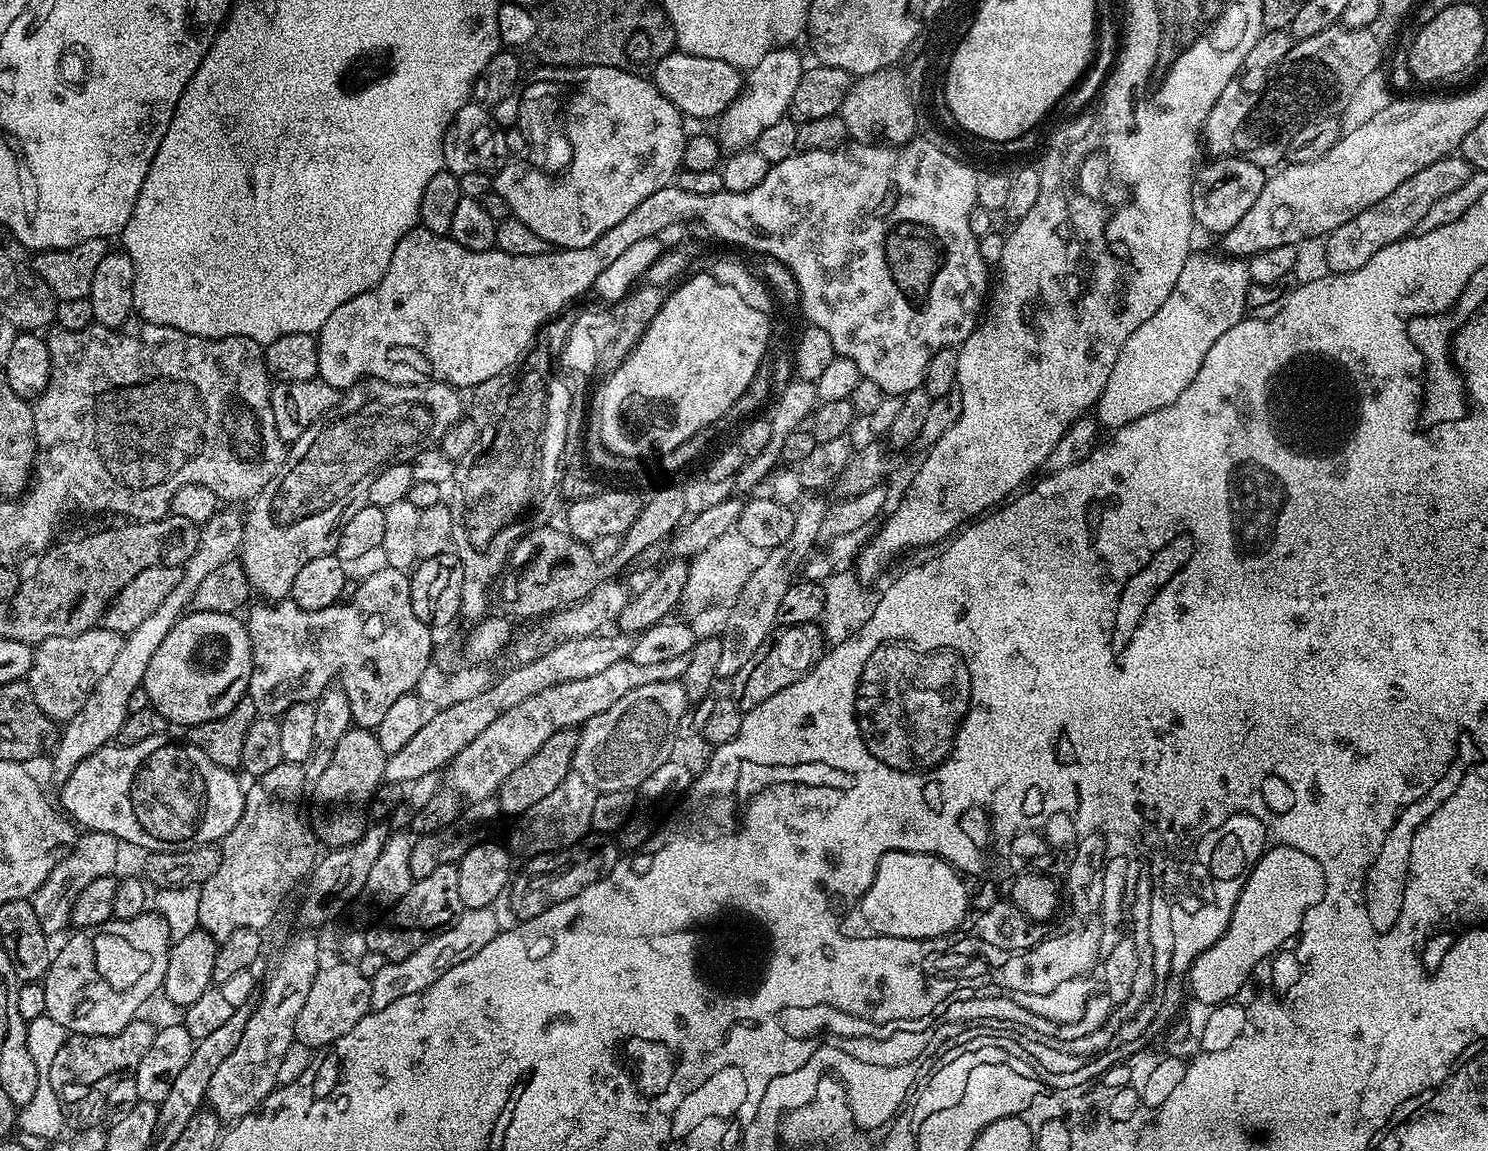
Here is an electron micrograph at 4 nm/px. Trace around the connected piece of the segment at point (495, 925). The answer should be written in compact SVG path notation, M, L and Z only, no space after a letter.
M495 907L465 908L454 926L418 946L418 950L414 950L410 958L385 964L382 970L371 978L373 1009L385 1008L390 1006L390 1002L398 1002L398 998L406 998L406 994L418 994L434 986L434 982L438 982L438 978L442 978L446 970L458 966L458 962L466 962L466 958L474 958L474 954L478 954L482 946L494 942L494 938L502 931L502 923L500 924L499 918L496 917L496 911Z

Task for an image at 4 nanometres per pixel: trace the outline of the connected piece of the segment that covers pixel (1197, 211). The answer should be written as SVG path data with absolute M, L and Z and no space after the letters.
M1233 156L1212 158L1207 162L1209 164L1192 177L1192 219L1208 232L1223 234L1234 230L1234 226L1238 226L1238 221L1245 216L1246 210L1254 206L1258 194L1262 194L1266 172L1254 162Z

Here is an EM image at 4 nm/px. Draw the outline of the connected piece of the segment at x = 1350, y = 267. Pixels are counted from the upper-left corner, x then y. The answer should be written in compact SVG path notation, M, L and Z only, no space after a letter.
M1451 156L1431 163L1425 170L1420 170L1418 174L1406 179L1393 193L1386 194L1381 201L1362 210L1361 214L1356 214L1349 222L1338 226L1338 230L1328 235L1325 243L1328 245L1324 248L1324 260L1328 263L1327 271L1333 273L1358 270L1358 266L1366 266L1366 262L1370 262L1370 258L1374 258L1378 250L1404 239L1405 236L1413 235L1418 222L1430 207L1434 206L1439 198L1458 190L1471 173L1471 166L1463 157Z

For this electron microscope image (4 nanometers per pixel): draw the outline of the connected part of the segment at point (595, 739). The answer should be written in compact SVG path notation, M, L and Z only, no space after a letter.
M680 680L666 682L650 682L650 686L638 686L638 690L630 690L630 694L622 694L610 710L602 710L602 714L594 714L585 724L579 725L578 750L574 752L572 771L582 774L582 778L593 792L599 794L610 790L636 790L662 762L673 759L672 747L676 744L676 731L680 728L680 719L684 716L684 704L689 703Z

